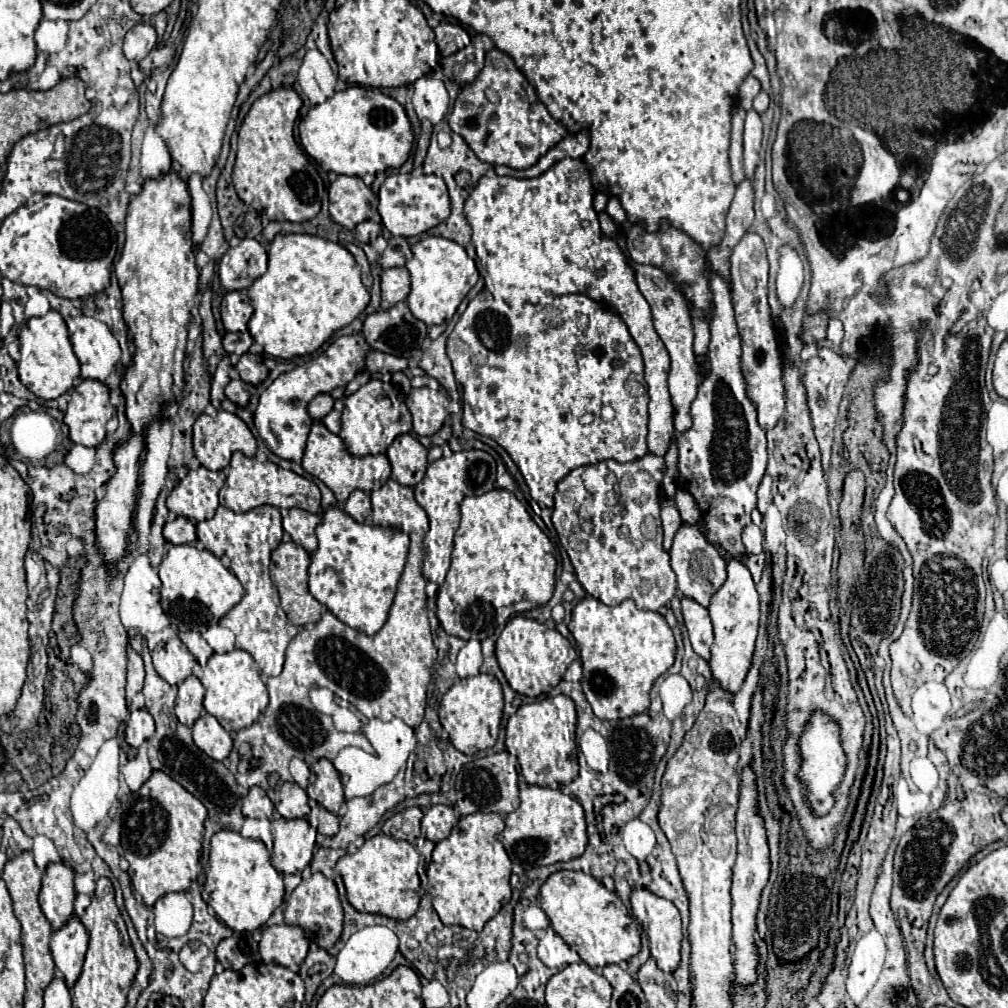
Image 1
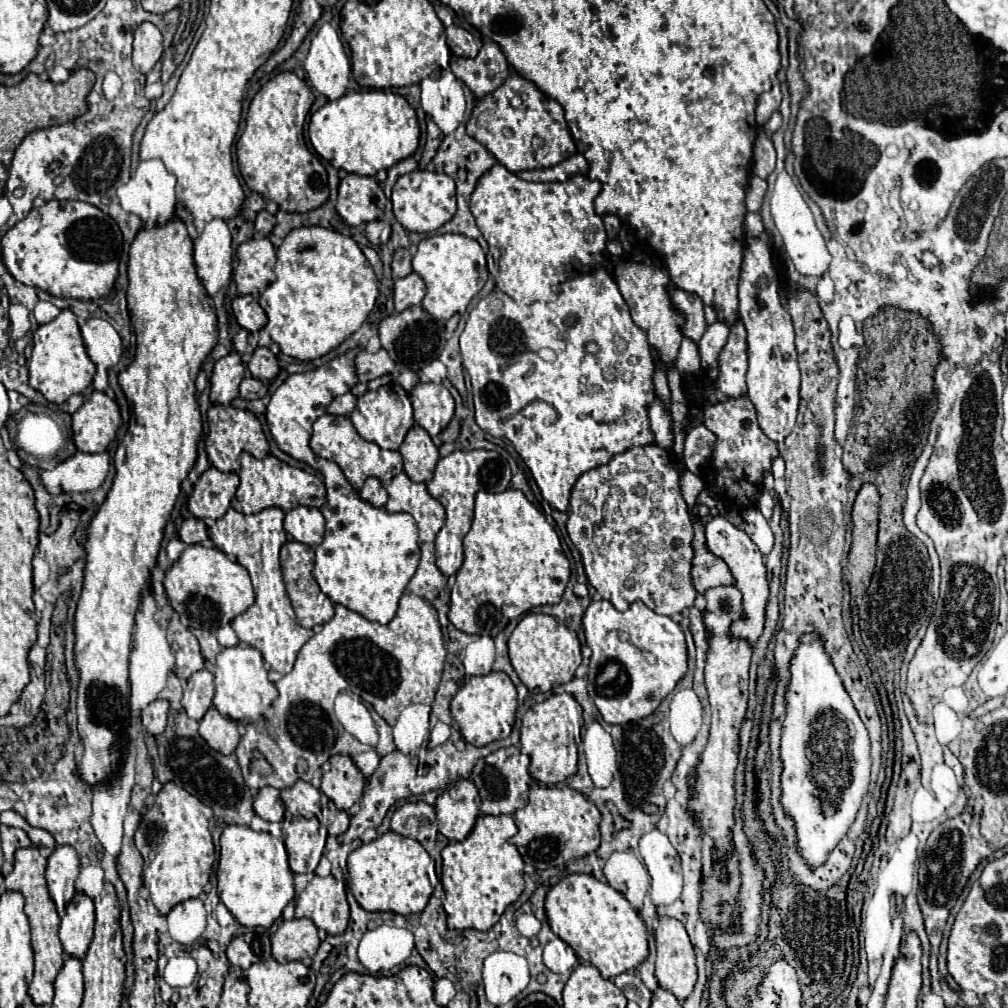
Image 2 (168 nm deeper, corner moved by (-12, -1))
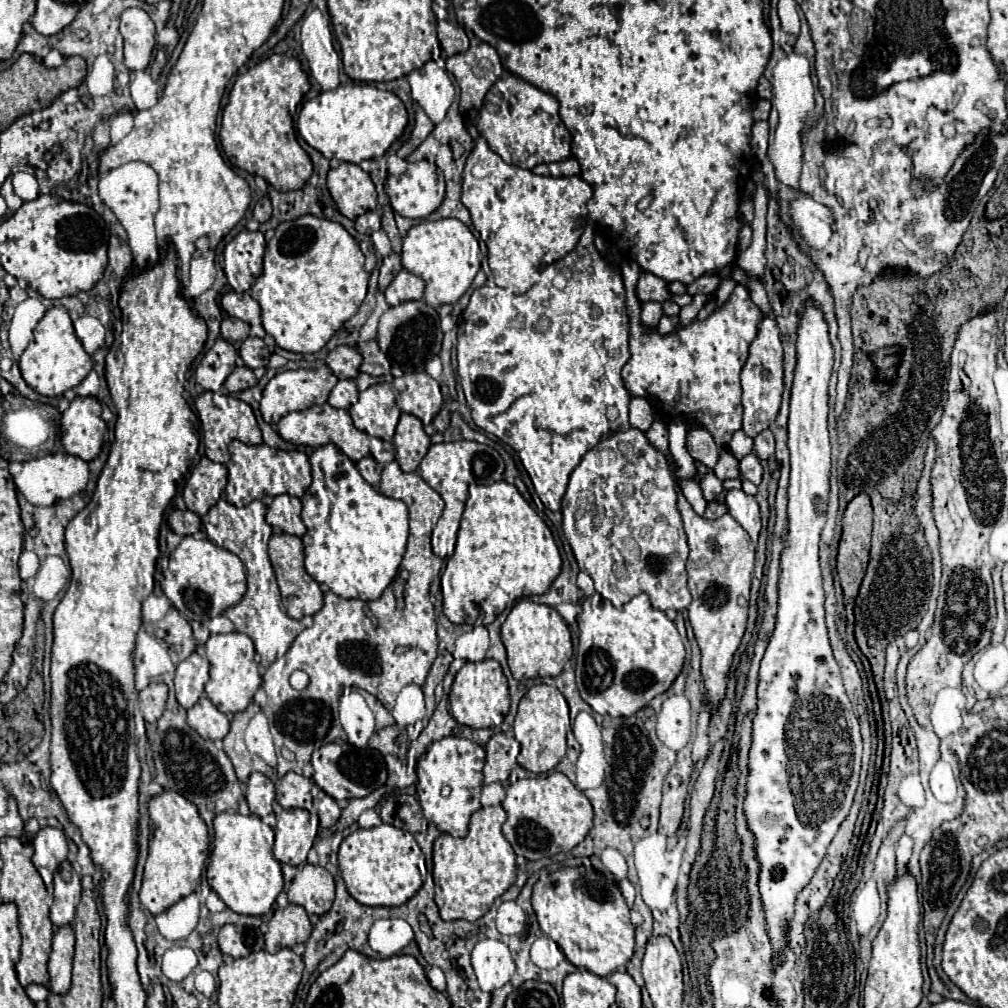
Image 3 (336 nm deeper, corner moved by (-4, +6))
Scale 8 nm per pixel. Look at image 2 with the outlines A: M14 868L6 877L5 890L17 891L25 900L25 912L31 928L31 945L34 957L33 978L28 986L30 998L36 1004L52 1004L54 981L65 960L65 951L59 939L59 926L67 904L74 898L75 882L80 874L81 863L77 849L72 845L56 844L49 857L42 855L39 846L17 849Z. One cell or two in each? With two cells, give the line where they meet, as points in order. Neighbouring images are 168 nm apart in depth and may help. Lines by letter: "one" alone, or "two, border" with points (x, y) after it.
A: two, border (47, 858), (44, 878), (50, 898), (60, 918)

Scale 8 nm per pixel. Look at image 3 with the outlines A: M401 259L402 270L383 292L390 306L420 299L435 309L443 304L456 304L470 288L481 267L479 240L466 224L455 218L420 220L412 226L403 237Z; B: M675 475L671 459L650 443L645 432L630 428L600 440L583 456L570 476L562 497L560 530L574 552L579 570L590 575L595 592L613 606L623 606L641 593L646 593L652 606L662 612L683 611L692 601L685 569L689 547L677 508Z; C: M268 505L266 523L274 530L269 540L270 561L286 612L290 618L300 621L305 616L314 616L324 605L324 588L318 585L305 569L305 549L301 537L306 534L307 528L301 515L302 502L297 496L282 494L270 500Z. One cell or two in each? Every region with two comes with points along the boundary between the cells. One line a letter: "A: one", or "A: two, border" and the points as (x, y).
A: two, border (403, 267), (417, 275), (424, 282), (423, 298)
B: one
C: two, border (274, 532), (292, 533), (300, 537)

